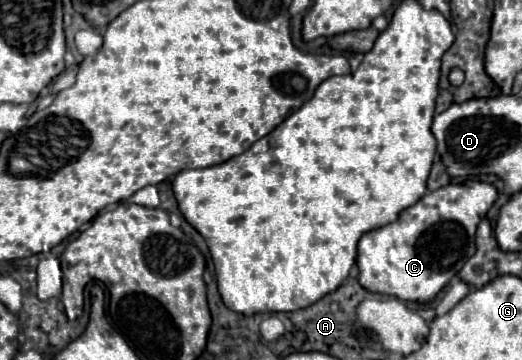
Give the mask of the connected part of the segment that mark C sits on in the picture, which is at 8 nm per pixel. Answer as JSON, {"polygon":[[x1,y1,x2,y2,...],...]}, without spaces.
{"polygon":[[485,182,449,184,435,192,427,192,415,206,401,212,397,222,391,222,383,228,371,230,361,236,357,244,359,284,369,292,395,296,399,300,411,300,421,304,431,302,437,296,437,292,453,276,457,276,463,264,475,254,475,230,495,200,497,200,497,190]]}

